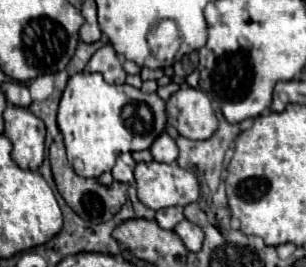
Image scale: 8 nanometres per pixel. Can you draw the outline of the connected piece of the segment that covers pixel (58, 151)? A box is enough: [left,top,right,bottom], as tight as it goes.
[49,138,127,224]

